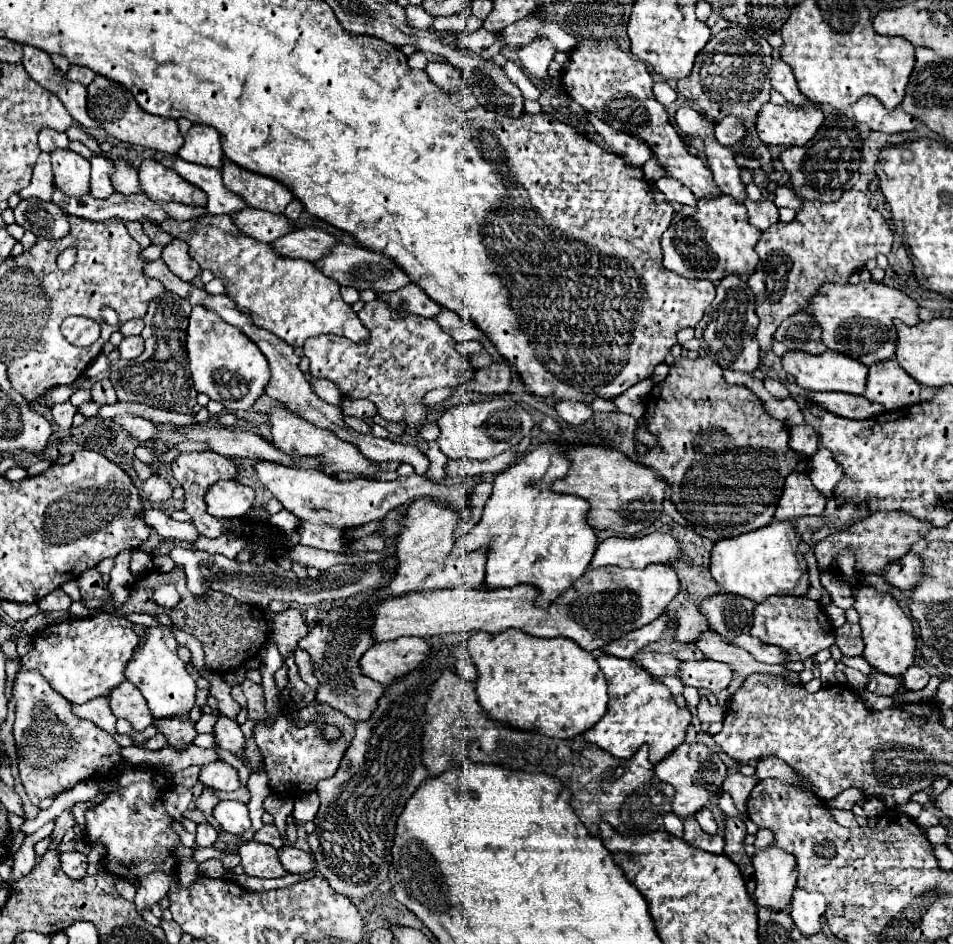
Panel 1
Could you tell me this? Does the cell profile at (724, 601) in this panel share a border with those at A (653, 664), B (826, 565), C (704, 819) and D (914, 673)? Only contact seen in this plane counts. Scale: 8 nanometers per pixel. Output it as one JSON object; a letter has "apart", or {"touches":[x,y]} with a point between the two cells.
{"A":"apart","B":"apart","C":"apart","D":"apart"}

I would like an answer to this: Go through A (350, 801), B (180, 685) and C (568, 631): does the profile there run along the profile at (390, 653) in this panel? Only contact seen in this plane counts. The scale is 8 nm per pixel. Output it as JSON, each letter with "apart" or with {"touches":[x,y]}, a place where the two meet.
{"A":{"touches":[413,669]},"B":"apart","C":{"touches":[403,636]}}

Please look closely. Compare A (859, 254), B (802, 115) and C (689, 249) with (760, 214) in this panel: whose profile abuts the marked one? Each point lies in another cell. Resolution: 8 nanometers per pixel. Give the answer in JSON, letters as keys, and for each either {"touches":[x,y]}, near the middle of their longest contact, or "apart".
{"A":{"touches":[770,226]},"B":"apart","C":{"touches":[748,218]}}

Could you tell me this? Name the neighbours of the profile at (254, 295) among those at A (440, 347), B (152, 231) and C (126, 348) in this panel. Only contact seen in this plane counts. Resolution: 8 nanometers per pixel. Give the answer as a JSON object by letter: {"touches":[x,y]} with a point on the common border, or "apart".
{"A":{"touches":[343,336]},"B":{"touches":[165,231]},"C":"apart"}

